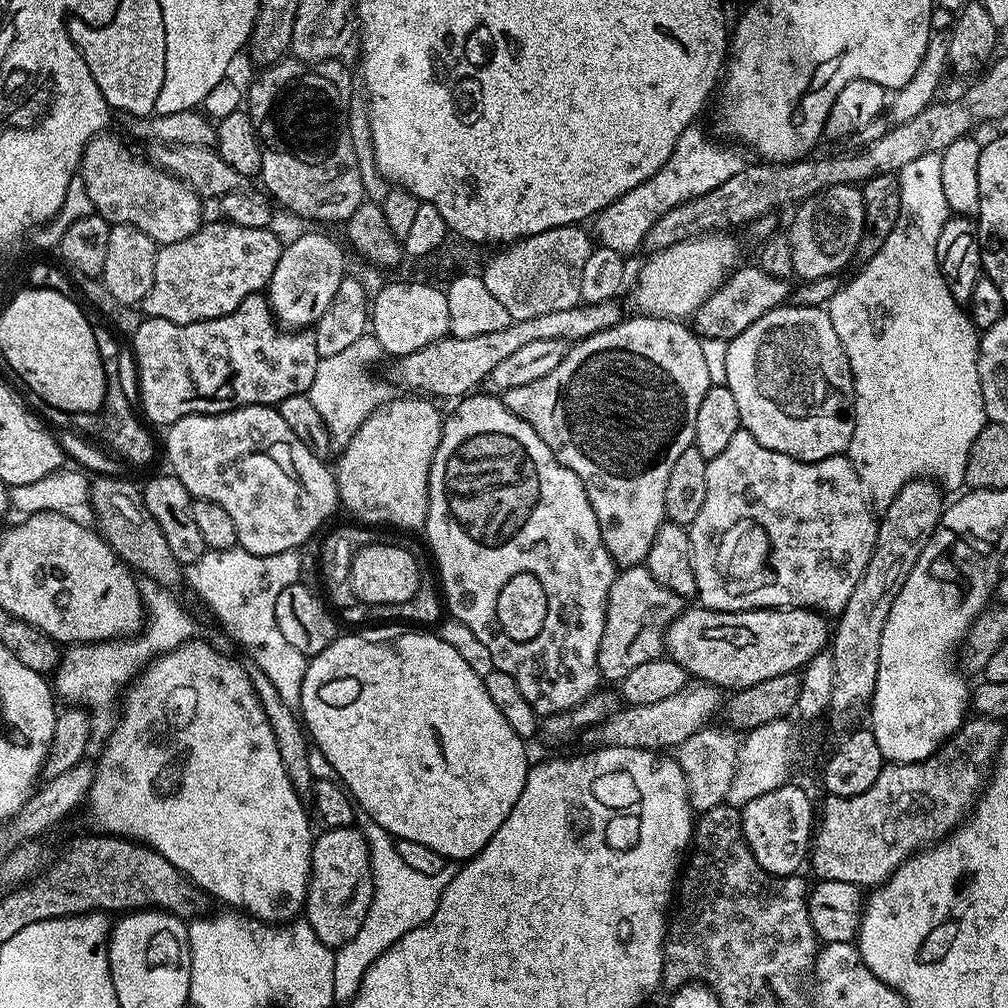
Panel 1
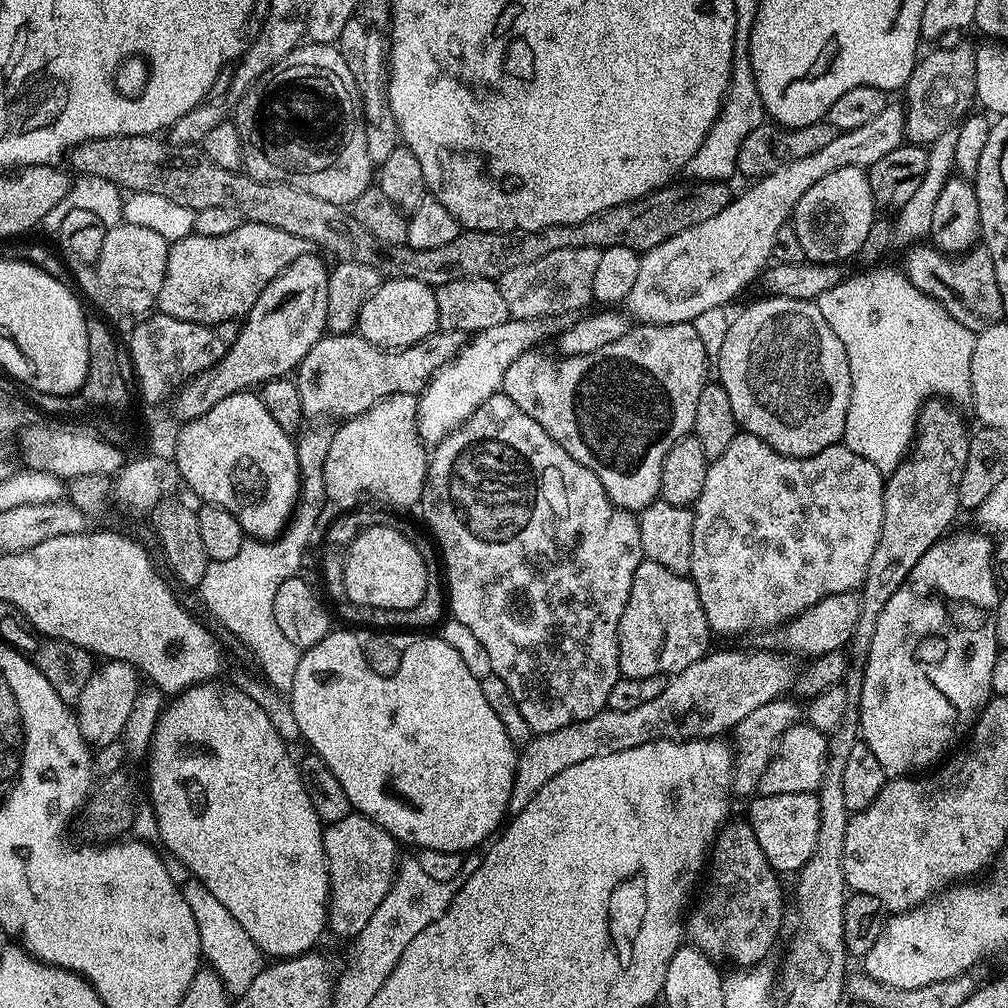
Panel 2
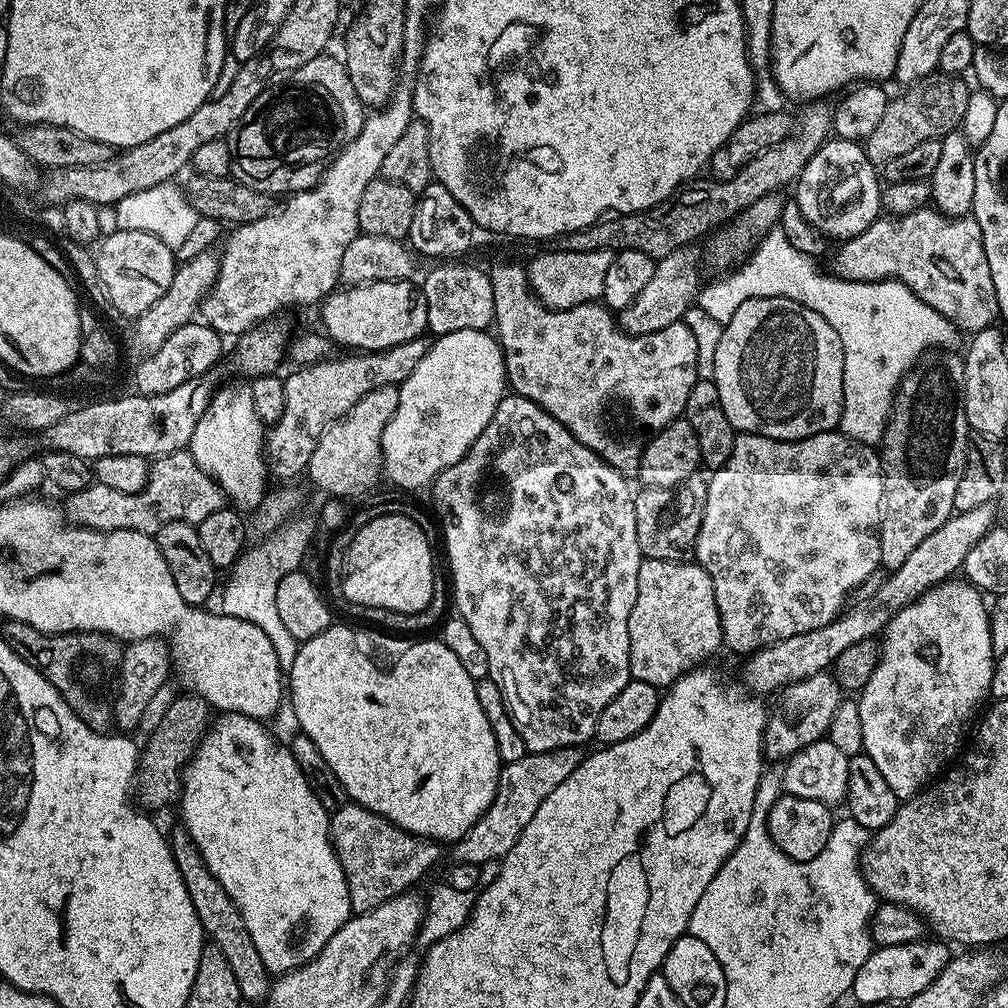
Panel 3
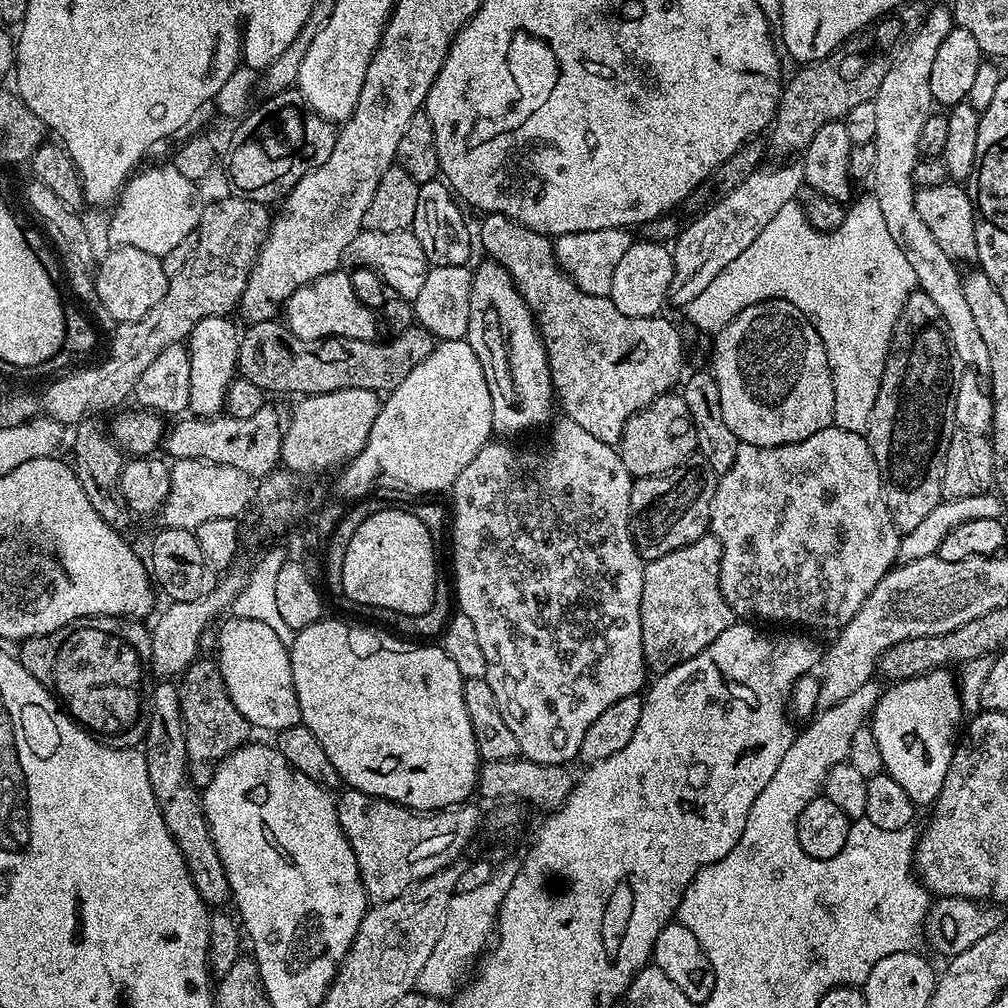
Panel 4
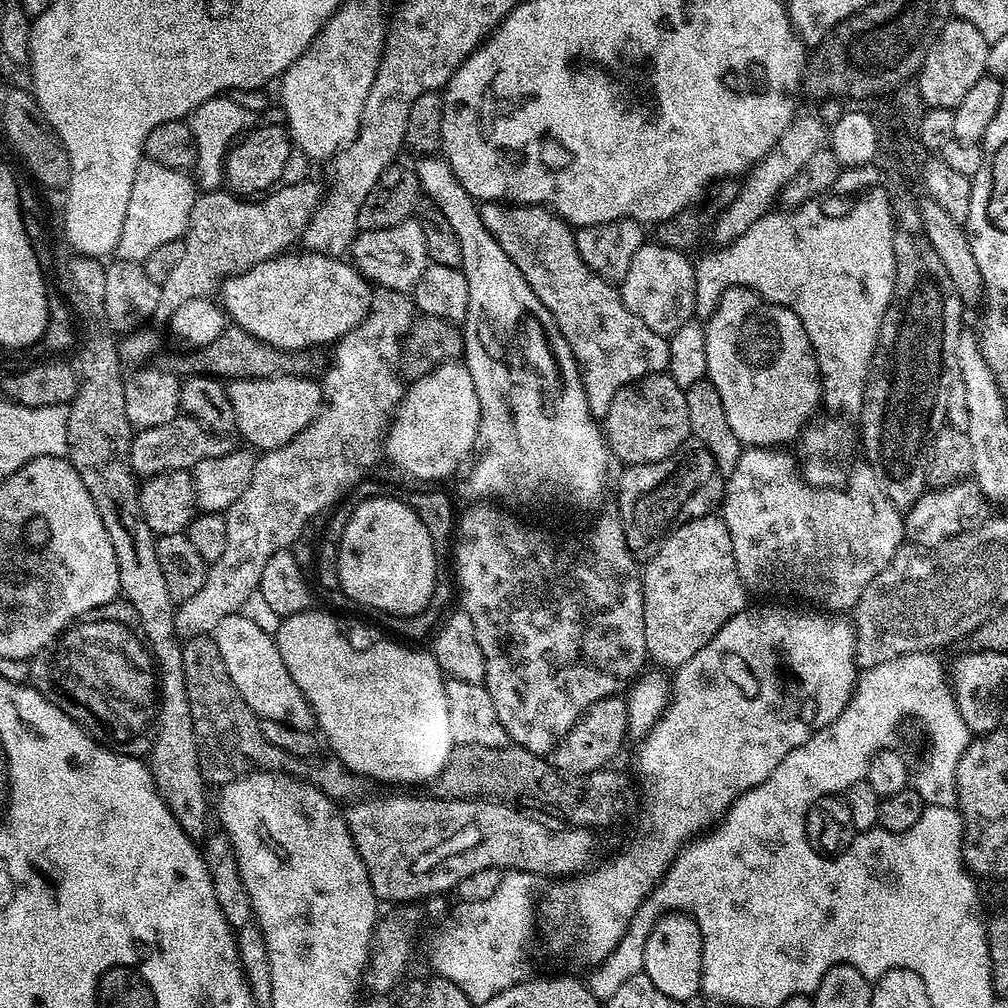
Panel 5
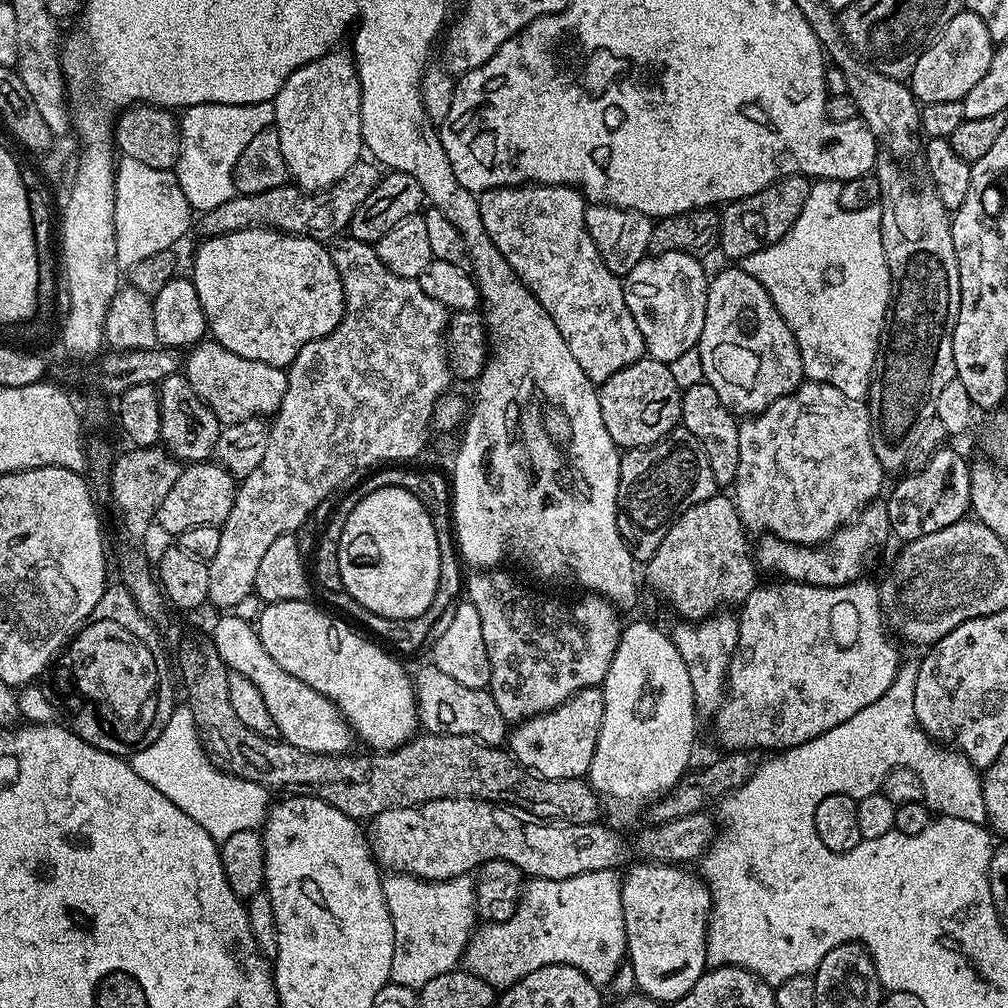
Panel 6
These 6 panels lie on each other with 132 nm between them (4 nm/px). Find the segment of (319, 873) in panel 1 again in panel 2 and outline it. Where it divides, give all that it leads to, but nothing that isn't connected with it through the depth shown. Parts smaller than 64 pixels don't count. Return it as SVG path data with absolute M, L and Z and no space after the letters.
M355 810L346 818L341 818L338 822L325 827L324 853L328 863L328 881L330 882L327 926L329 933L333 932L336 936L355 938L362 930L366 930L366 922L370 922L374 910L378 910L382 898L386 898L386 894L394 882L398 861L402 856L399 850L401 851L397 840L389 832L382 830L382 826L378 826L370 818L361 816Z

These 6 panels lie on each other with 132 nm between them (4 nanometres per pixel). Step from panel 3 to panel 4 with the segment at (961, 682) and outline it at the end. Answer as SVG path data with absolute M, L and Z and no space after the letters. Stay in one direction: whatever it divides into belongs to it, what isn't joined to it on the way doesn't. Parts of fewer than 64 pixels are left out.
M936 668L924 676L914 676L909 680L898 680L889 683L881 691L875 708L870 713L870 727L874 739L878 742L878 751L882 754L882 762L886 765L886 774L910 794L913 804L917 806L935 805L942 794L942 786L946 782L946 770L950 770L952 755L956 753L958 733L962 728L960 716L965 715L964 706L960 702L960 690L955 675L951 676L948 668Z

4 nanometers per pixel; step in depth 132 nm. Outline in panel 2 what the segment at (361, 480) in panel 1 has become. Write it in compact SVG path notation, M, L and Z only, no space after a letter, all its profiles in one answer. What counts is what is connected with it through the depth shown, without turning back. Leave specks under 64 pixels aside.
M390 394L382 398L370 410L343 421L340 429L332 435L330 450L326 452L324 477L326 478L326 494L329 501L337 504L340 510L352 510L363 505L363 500L377 500L377 505L389 504L392 508L413 508L420 503L424 493L424 483L428 477L429 449L420 439L418 422L419 399L410 394Z

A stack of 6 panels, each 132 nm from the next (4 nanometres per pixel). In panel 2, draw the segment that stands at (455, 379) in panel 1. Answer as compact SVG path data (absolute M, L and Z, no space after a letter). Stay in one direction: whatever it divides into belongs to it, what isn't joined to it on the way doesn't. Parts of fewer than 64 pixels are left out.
M437 330L414 346L393 350L374 346L359 334L326 334L314 342L310 354L302 358L294 373L296 393L305 417L310 421L329 416L335 422L343 422L370 410L370 406L382 402L382 398L390 394L416 396L424 391L439 368L460 353L465 343L461 333Z

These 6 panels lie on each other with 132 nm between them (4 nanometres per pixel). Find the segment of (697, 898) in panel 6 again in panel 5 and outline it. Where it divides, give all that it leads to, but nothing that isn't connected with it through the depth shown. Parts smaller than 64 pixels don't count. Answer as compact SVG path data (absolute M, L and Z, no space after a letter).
M683 911L680 912L662 917L652 929L647 929L643 972L663 994L688 1002L699 988L701 991L706 976L706 945L702 942L696 921Z

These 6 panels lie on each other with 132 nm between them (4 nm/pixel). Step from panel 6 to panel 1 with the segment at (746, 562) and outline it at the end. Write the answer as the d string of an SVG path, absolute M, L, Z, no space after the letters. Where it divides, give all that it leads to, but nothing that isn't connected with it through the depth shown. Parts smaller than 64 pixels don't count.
M635 564L632 568L617 571L608 591L608 613L602 630L602 640L598 642L596 669L600 671L601 677L605 681L618 682L626 678L630 670L642 666L642 662L661 659L666 652L665 635L668 627L685 608L686 604L682 597L666 590L666 586L662 586L662 582L657 582L654 574L650 574L650 570L644 564Z

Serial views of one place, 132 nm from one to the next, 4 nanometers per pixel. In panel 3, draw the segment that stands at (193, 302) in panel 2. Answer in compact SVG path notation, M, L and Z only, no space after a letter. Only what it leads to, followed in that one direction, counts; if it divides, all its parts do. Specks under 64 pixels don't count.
M397 83L392 96L383 107L365 115L364 125L354 138L354 142L346 145L324 170L324 175L314 187L305 192L298 192L287 197L284 205L277 207L268 215L258 218L249 224L237 224L232 233L223 241L224 253L219 253L220 269L214 286L200 304L199 315L203 323L209 324L219 332L221 337L239 338L245 332L273 319L275 312L288 308L291 304L319 305L324 297L337 291L342 270L342 254L346 254L346 246L354 242L360 232L358 222L358 202L362 202L362 194L372 180L380 176L382 158L402 138L402 130L410 126L414 119L412 111L412 84Z

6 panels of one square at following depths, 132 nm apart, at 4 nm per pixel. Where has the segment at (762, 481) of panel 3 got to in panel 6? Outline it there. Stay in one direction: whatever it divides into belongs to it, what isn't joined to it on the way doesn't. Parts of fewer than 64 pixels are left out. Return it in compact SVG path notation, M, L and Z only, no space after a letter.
M873 502L860 511L855 520L838 529L829 540L819 546L791 544L776 536L761 535L754 544L754 559L761 573L773 572L773 577L783 578L794 584L814 586L842 586L853 584L865 575L864 572L876 560L880 547L890 540L888 506L884 502Z

